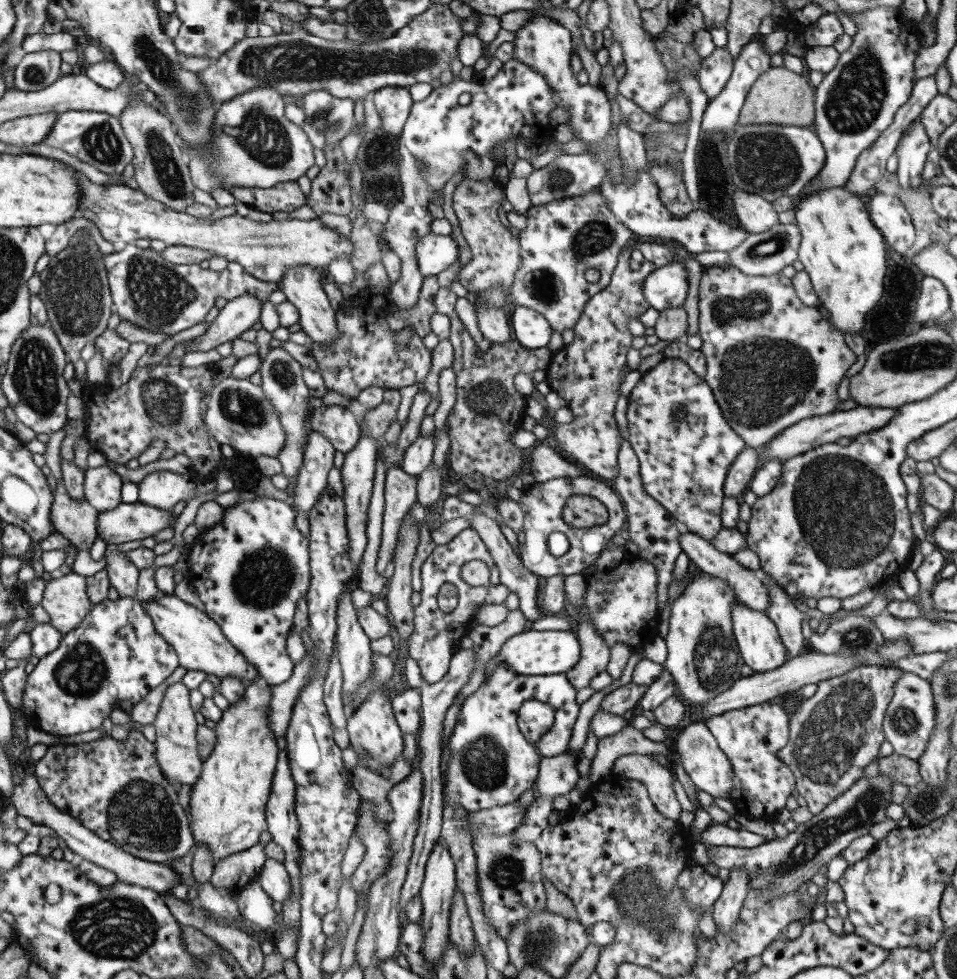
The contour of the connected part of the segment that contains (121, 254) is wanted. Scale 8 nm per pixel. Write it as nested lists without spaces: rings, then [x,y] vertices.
[[[133,243],[127,244],[119,252],[103,255],[102,263],[108,278],[110,299],[120,320],[126,320],[139,328],[163,334],[175,334],[175,332],[181,332],[185,328],[199,324],[203,321],[205,314],[213,308],[217,297],[228,301],[244,294],[254,294],[264,303],[269,293],[277,289],[278,285],[275,282],[263,282],[253,278],[239,263],[233,261],[229,261],[223,270],[215,272],[211,269],[201,269],[198,264],[173,264],[165,260],[159,251],[151,247],[137,247]]]

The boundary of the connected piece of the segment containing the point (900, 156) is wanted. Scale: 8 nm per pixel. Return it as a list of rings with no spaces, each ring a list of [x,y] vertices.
[[[914,119],[900,137],[894,149],[897,155],[895,174],[901,190],[910,191],[919,186],[921,171],[929,153],[930,144],[920,120]]]

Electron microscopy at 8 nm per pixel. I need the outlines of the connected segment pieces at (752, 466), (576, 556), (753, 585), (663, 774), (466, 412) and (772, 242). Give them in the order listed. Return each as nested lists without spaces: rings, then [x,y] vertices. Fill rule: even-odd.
[[[745,445],[727,469],[723,483],[723,497],[741,498],[758,466],[756,449]]]
[[[591,476],[553,478],[545,482],[534,481],[528,487],[521,488],[520,509],[523,512],[521,530],[516,532],[517,550],[521,565],[535,577],[543,576],[544,579],[561,575],[567,577],[580,574],[587,569],[599,553],[608,545],[611,537],[617,534],[619,528],[625,524],[626,512],[619,495],[610,484],[603,480],[593,479]],[[584,494],[600,500],[608,512],[608,524],[599,525],[597,528],[571,528],[564,524],[560,509],[569,496]],[[551,532],[560,532],[567,537],[569,548],[564,551],[553,552],[547,548],[547,536]]]
[[[683,530],[683,533],[679,533],[677,542],[681,547],[681,551],[687,555],[689,562],[693,563],[695,567],[699,568],[702,573],[707,575],[713,575],[723,582],[727,582],[733,590],[733,596],[739,604],[743,604],[745,607],[765,612],[769,608],[769,595],[765,585],[761,583],[759,578],[756,578],[754,572],[747,570],[740,566],[731,556],[728,554],[721,554],[717,552],[710,541],[703,540],[700,536],[693,534],[687,530]]]
[[[650,754],[618,756],[612,764],[612,774],[641,781],[652,800],[655,810],[665,819],[676,820],[681,812],[679,801],[672,789],[673,774],[667,764],[655,762]]]
[[[439,287],[432,300],[436,312],[449,319],[448,340],[453,349],[451,369],[455,375],[456,399],[445,423],[449,438],[447,466],[456,476],[479,472],[488,481],[515,478],[525,462],[525,450],[510,442],[510,432],[520,428],[525,396],[514,389],[513,379],[518,372],[530,374],[534,370],[546,370],[553,353],[547,347],[522,347],[510,338],[506,343],[491,344],[482,356],[475,357],[476,344],[455,313],[455,299],[451,289]]]
[[[779,223],[765,232],[749,233],[737,248],[727,252],[730,258],[728,266],[738,268],[743,274],[751,276],[779,273],[784,266],[789,266],[796,260],[800,238],[801,233],[794,223]]]

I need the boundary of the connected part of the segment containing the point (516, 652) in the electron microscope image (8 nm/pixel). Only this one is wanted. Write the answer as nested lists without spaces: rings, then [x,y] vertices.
[[[526,630],[503,642],[497,652],[500,662],[513,672],[525,676],[558,675],[567,672],[580,659],[580,646],[573,630],[537,631]]]

